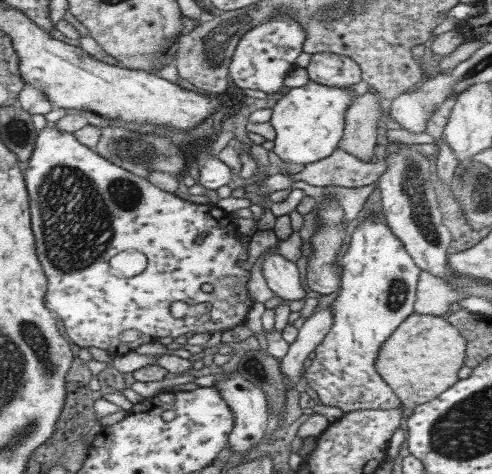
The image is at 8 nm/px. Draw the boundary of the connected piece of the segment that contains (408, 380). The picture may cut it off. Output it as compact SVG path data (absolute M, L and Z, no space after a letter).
M413 312L382 343L376 355L376 372L392 387L402 407L414 408L434 400L458 382L458 372L466 364L466 355L467 341L454 324L443 316Z

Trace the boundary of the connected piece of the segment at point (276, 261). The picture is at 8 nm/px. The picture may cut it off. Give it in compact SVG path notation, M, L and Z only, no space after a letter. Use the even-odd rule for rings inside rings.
M278 242L270 246L262 260L262 272L268 288L286 300L306 298L306 288L300 281L300 270L296 263L287 260L276 252Z

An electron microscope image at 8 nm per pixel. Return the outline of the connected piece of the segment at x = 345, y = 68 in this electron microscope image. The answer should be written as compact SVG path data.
M314 54L306 70L310 81L336 89L348 89L363 80L359 65L352 58L340 54Z

